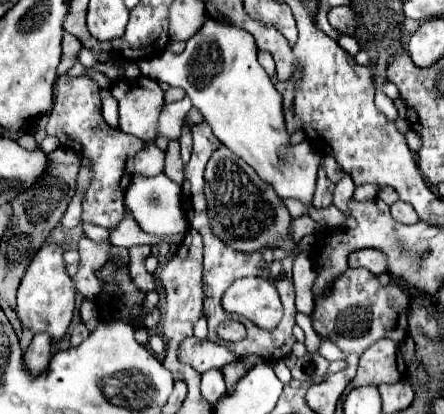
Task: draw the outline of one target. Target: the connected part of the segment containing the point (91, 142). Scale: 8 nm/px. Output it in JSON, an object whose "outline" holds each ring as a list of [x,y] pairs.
{"outline":[[[67,74],[59,76],[57,80],[57,96],[47,121],[47,135],[65,135],[68,140],[79,144],[81,158],[87,158],[93,166],[93,182],[83,202],[83,222],[101,226],[105,230],[117,228],[117,224],[123,220],[123,196],[131,182],[129,178],[133,176],[129,166],[137,150],[143,148],[143,140],[111,128],[103,120],[99,86],[91,78],[69,77]]]}

